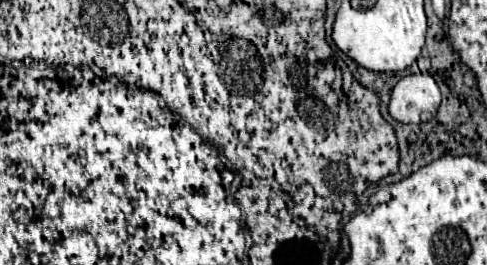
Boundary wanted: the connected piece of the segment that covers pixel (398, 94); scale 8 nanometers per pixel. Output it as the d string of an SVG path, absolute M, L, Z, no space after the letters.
M429 73L407 75L391 91L389 113L401 123L421 123L435 117L441 91Z

